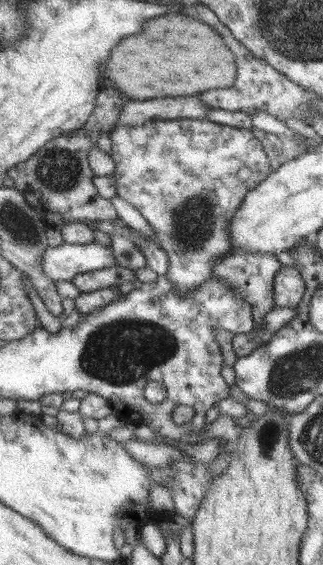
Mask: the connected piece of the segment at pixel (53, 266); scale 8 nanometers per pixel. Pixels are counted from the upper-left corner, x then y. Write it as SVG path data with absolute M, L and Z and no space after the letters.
M63 244L52 247L44 255L45 272L56 282L74 282L79 274L103 270L117 265L115 252L99 244Z

